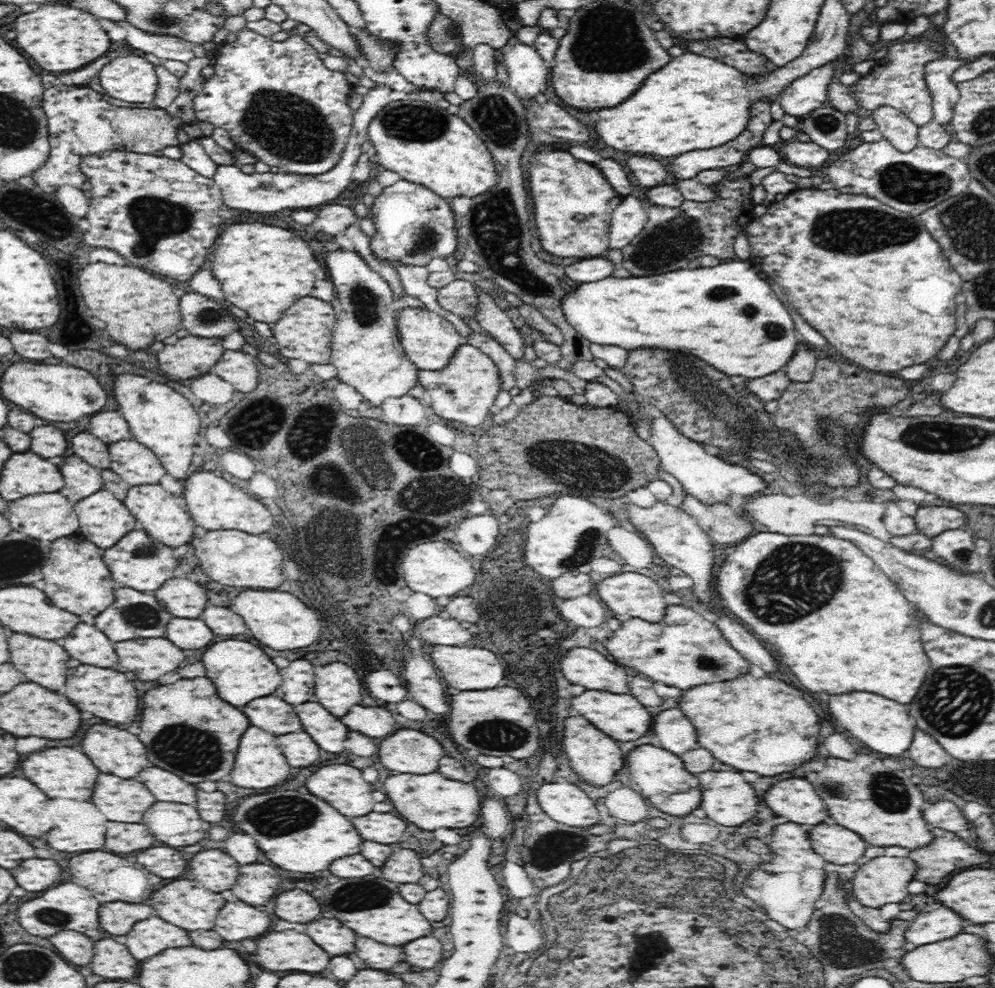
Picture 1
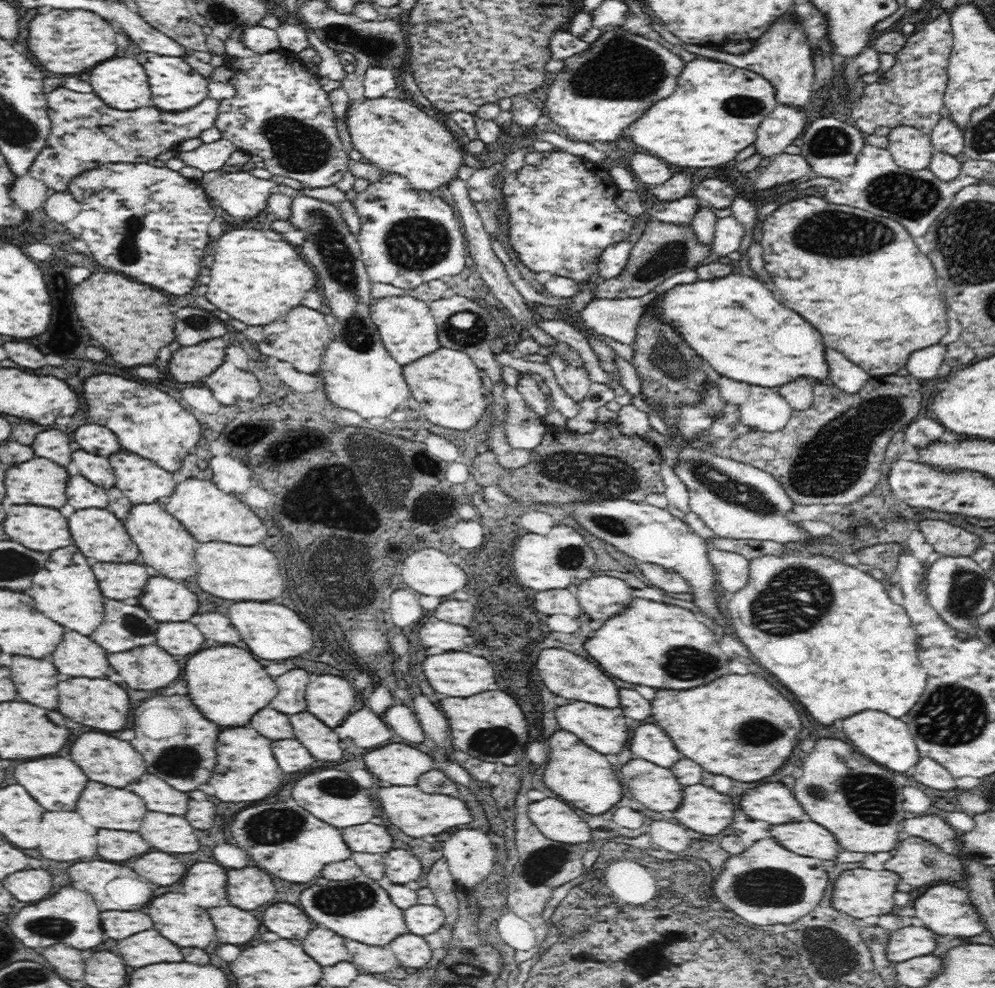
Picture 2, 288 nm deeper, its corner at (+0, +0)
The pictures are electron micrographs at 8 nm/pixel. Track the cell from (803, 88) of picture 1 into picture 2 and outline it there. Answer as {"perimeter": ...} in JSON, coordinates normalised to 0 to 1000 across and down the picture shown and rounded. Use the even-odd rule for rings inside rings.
{"perimeter":[[[782,105],[762,128],[760,154],[766,156],[768,166],[772,166],[782,156],[788,156],[788,150],[792,150],[800,140],[804,140],[810,130],[812,121],[808,111]]]}

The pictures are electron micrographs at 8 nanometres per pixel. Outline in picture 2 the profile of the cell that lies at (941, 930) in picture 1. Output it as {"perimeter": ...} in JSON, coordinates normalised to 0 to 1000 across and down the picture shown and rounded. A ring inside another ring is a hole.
{"perimeter":[[[913,937],[901,943],[894,943],[894,951],[890,957],[890,970],[894,974],[911,974],[923,968],[937,966],[941,962],[943,947],[941,943],[923,937]]]}

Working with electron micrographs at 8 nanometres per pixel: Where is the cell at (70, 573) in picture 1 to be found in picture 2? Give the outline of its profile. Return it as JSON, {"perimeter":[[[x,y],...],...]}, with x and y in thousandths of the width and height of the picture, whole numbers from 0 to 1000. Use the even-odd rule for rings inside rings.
{"perimeter":[[[64,553],[50,561],[46,573],[32,585],[32,605],[40,621],[62,632],[66,640],[80,640],[90,646],[90,642],[105,630],[105,601],[94,577],[78,553]]]}

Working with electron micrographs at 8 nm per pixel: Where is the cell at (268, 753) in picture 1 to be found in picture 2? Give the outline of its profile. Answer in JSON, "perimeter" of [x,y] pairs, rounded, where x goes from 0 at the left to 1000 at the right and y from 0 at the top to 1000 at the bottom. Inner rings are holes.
{"perimeter":[[[257,737],[223,739],[217,749],[217,767],[217,777],[209,794],[221,812],[259,812],[285,791],[285,779],[275,765],[273,749]]]}

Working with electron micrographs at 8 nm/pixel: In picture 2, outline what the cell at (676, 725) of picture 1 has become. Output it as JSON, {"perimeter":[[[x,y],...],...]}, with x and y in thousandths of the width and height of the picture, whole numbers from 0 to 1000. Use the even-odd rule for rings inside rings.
{"perimeter":[[[645,733],[637,739],[633,747],[633,759],[639,767],[647,767],[665,777],[675,777],[685,769],[685,763],[675,753],[675,747],[669,745],[669,739],[657,733]]]}

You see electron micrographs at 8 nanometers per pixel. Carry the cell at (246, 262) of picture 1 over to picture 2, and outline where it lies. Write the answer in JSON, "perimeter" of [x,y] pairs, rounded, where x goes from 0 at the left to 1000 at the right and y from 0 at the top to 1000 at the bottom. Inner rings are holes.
{"perimeter":[[[243,231],[225,237],[215,247],[215,265],[211,269],[207,302],[219,314],[249,330],[267,330],[302,310],[306,298],[316,289],[316,275],[289,245],[271,243],[263,233]]]}

